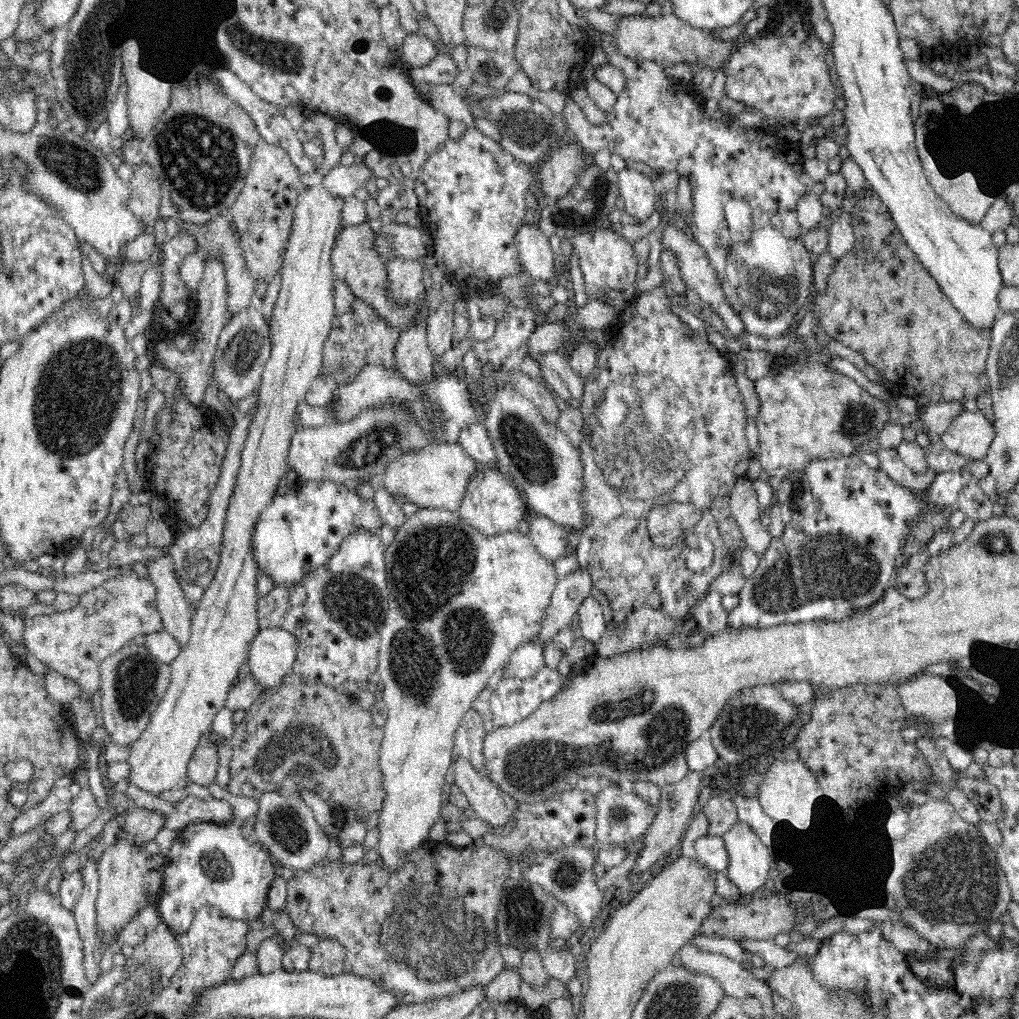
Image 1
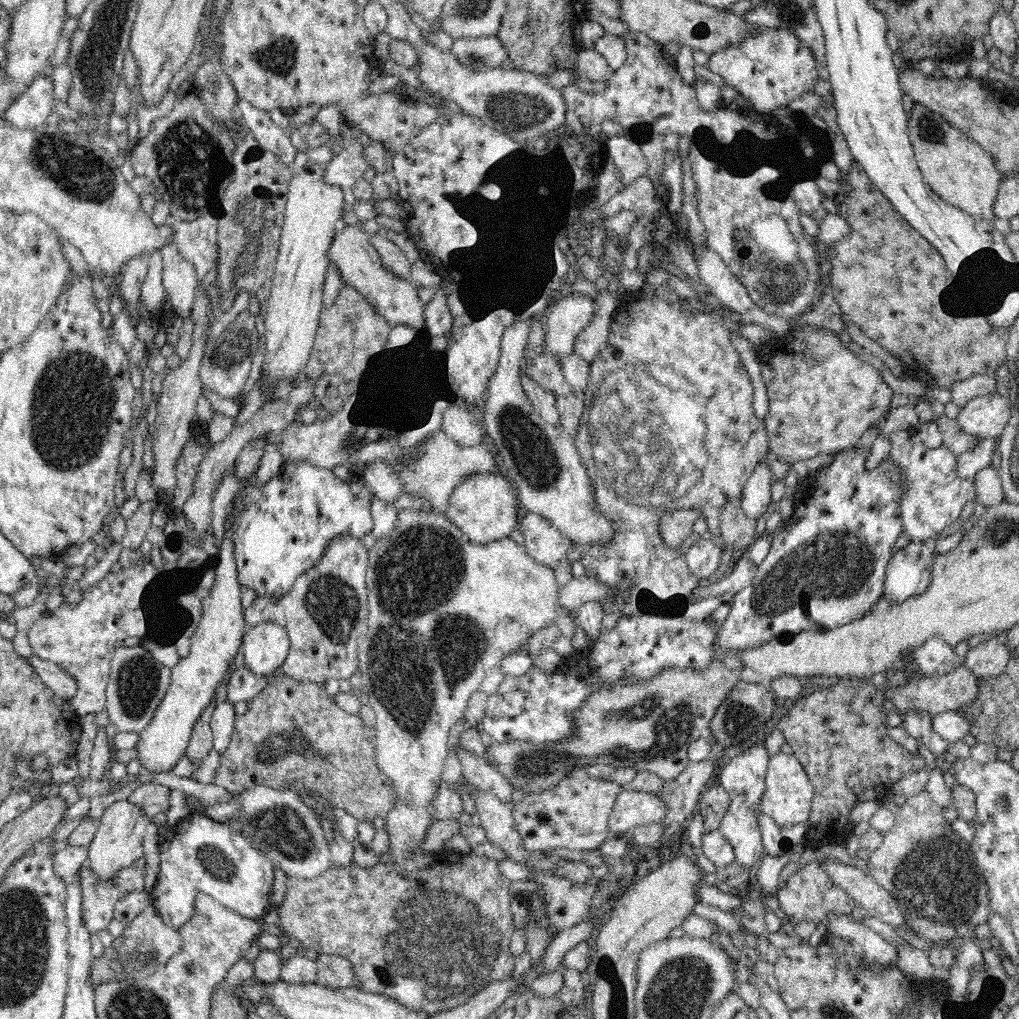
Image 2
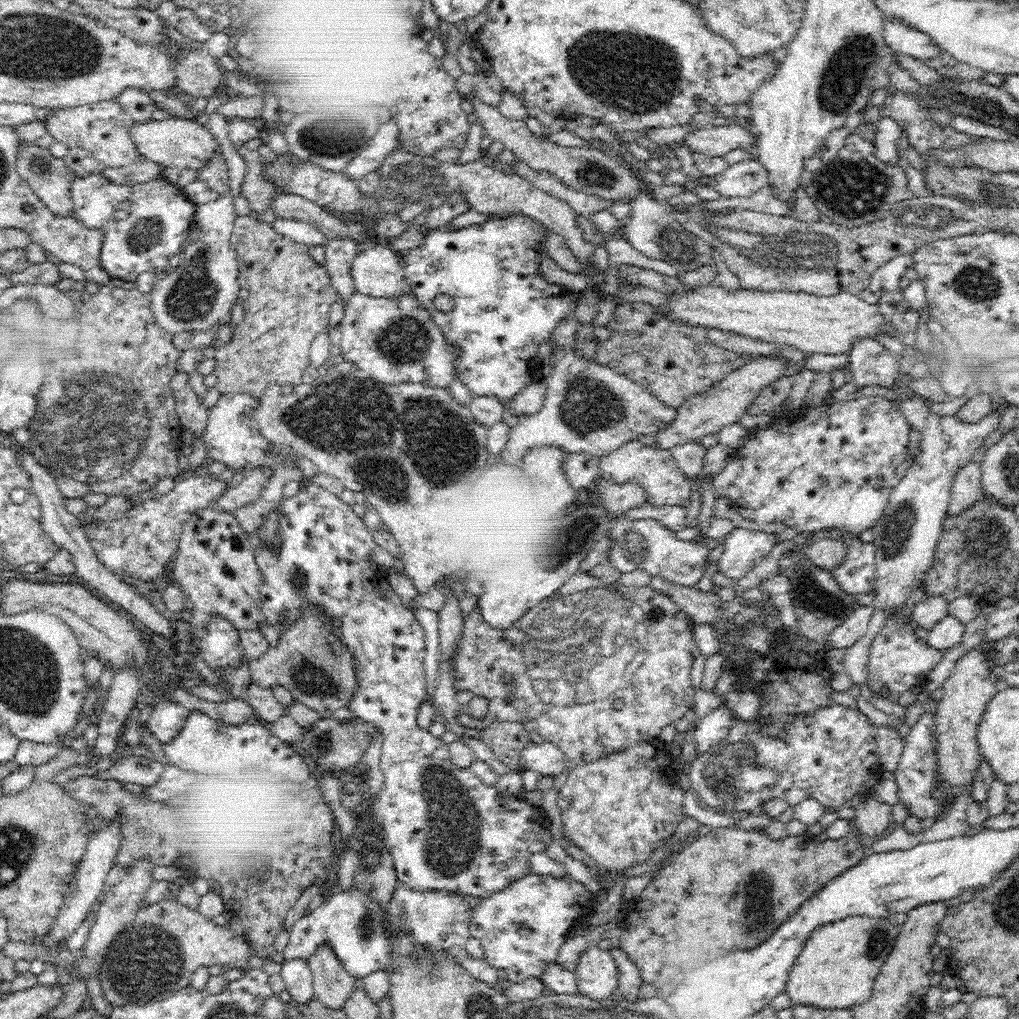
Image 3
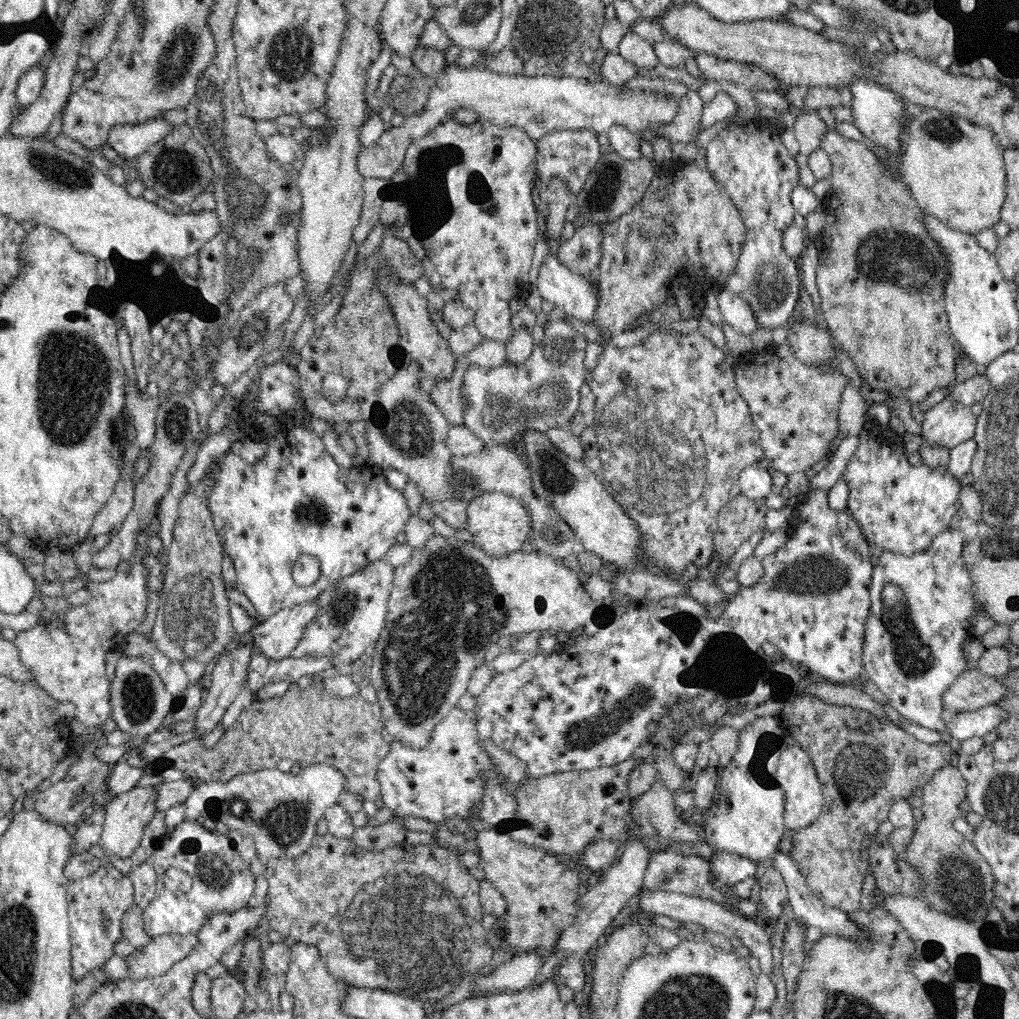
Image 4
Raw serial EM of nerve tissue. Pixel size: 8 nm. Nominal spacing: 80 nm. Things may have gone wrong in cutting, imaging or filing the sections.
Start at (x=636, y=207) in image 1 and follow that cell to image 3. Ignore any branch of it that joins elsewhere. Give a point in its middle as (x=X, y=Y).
(x=846, y=634)

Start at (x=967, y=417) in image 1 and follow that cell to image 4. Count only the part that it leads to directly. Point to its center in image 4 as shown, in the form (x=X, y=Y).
(x=948, y=424)

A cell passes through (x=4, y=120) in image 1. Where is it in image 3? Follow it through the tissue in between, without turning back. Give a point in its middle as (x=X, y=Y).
(x=902, y=40)

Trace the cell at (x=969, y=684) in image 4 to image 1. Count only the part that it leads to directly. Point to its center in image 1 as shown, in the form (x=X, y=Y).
(x=937, y=698)

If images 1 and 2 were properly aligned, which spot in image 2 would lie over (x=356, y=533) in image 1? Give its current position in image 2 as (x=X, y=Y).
(x=338, y=529)

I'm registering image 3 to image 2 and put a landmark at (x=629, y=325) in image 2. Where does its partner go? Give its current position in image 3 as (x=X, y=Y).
(x=681, y=627)

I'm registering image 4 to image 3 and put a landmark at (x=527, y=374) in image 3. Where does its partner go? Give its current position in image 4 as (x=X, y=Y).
(x=373, y=486)

